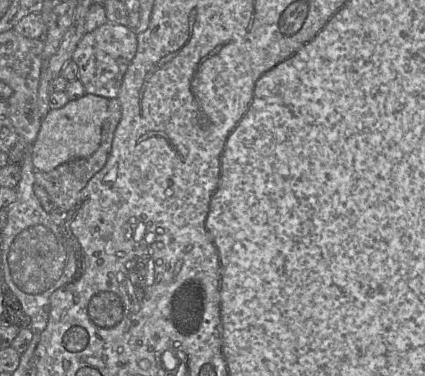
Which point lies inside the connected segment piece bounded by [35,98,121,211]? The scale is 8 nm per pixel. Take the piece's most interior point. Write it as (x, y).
(63, 183)

